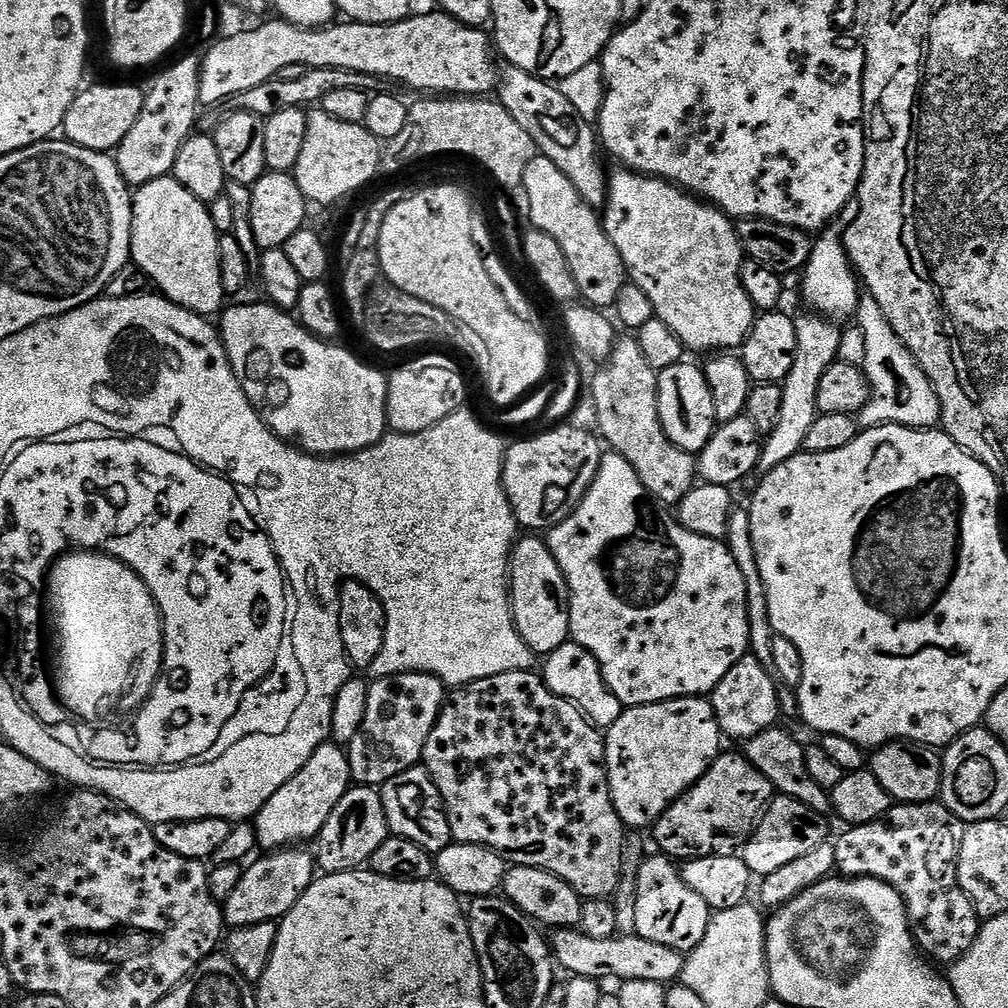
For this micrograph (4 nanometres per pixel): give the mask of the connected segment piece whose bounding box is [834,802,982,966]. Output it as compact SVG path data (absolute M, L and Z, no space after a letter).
M942 802L897 803L886 814L882 814L882 818L849 827L834 840L839 875L844 878L869 876L875 880L886 882L891 888L898 890L908 911L908 924L912 928L912 937L916 940L917 948L937 965L951 966L957 960L961 960L966 954L966 950L970 950L970 946L974 946L976 936L980 933L982 921L976 915L970 898L958 882L956 863L964 830L965 825Z

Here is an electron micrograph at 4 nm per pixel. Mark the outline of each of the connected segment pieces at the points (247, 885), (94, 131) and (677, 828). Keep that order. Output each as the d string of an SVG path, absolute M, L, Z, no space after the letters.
M300 846L291 850L272 850L264 854L261 860L253 859L244 868L242 882L238 882L234 894L230 894L230 898L223 901L225 925L234 929L258 926L258 922L283 920L285 914L298 902L298 898L302 898L302 894L310 887L318 872L313 853L303 852L304 850Z
M96 84L76 93L76 100L64 119L63 135L68 143L77 144L86 150L111 153L130 134L138 114L142 114L144 92L132 84Z
M721 754L704 777L656 819L657 849L676 862L739 853L773 795L772 783L744 755Z

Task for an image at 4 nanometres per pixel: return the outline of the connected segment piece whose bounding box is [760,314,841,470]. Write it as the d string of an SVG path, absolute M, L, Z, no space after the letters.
M819 314L795 317L796 321L796 353L794 366L790 366L790 374L782 381L782 414L778 418L778 426L763 441L760 449L760 468L767 470L777 468L797 452L803 449L806 434L810 426L814 426L816 417L816 399L818 398L818 382L822 382L822 374L837 363L840 354L840 333L831 319Z

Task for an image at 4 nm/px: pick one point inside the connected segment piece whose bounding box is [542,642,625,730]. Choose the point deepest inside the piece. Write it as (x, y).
(573, 673)

